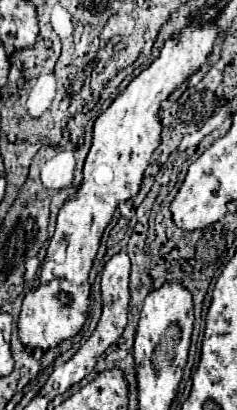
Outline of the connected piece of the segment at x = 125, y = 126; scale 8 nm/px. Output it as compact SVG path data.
M198 17L190 27L178 33L178 39L166 41L160 49L160 57L136 79L132 79L124 93L120 93L96 119L94 141L84 163L84 179L80 189L62 205L38 281L22 301L18 337L28 351L48 351L82 331L90 307L90 269L98 253L102 233L112 221L118 203L128 201L140 191L144 169L148 167L154 149L160 145L160 103L188 75L204 65L212 51L216 33L218 27L214 21L202 27Z

